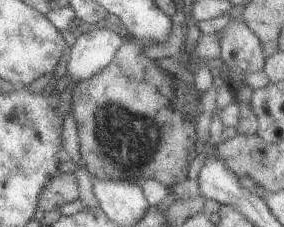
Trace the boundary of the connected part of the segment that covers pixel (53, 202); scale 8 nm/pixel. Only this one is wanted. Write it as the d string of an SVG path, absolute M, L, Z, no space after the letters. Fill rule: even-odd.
M58 173L42 187L36 199L36 208L55 210L77 198L76 178L73 173Z

